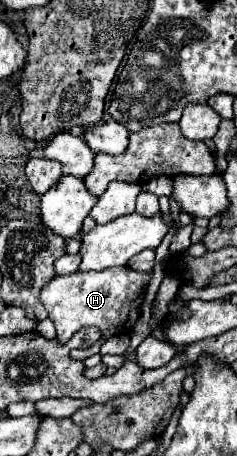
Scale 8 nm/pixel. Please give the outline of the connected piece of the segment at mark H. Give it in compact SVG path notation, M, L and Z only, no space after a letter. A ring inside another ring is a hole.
M129 266L105 268L101 272L73 272L69 276L55 276L49 284L45 284L39 300L49 312L49 320L53 320L57 328L57 340L61 344L65 344L81 328L95 326L101 330L103 340L97 340L93 346L83 350L71 350L73 360L85 360L97 354L109 336L131 332L141 314L141 302L145 298L143 286L145 284L141 284L141 274L133 272Z

